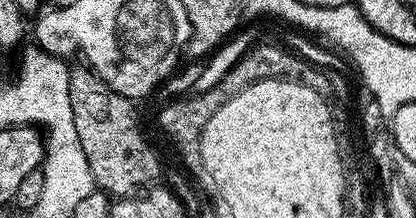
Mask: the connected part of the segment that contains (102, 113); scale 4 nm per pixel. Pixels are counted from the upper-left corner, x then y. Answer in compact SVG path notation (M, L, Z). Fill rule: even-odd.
M87 67L73 68L69 72L68 82L70 111L74 111L78 143L82 143L82 151L86 155L86 163L90 163L90 175L94 175L97 190L122 198L151 186L155 182L152 180L160 173L160 161L140 130L140 121L132 106L135 104L111 89L93 69Z

